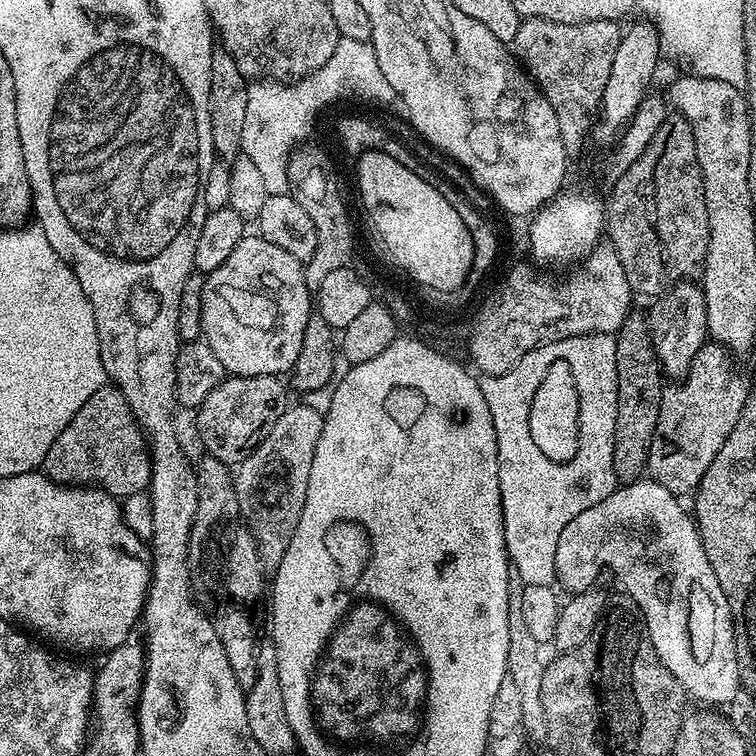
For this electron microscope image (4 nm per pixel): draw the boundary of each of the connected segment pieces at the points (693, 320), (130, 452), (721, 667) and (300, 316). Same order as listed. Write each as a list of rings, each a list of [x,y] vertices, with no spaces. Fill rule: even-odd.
[[[680,282],[676,288],[665,291],[655,301],[652,312],[647,313],[648,329],[652,332],[654,348],[660,359],[660,371],[665,377],[682,378],[690,370],[698,350],[709,339],[708,318],[704,289],[696,282]]]
[[[105,386],[94,390],[94,394],[90,394],[90,398],[86,398],[86,402],[74,414],[74,418],[70,418],[66,430],[62,430],[62,434],[58,434],[58,438],[54,438],[54,446],[50,446],[50,450],[46,454],[42,471],[55,484],[95,486],[117,498],[138,494],[147,489],[148,483],[152,481],[152,458],[148,454],[144,433],[140,431],[140,425],[137,424],[130,406],[119,388]]]
[[[651,478],[635,480],[633,484],[617,487],[608,497],[597,505],[583,510],[582,514],[571,519],[565,530],[559,535],[557,554],[554,555],[556,579],[569,588],[569,593],[575,594],[591,589],[595,585],[598,574],[603,568],[609,567],[613,556],[624,552],[624,528],[636,528],[632,536],[636,540],[644,540],[644,532],[648,532],[648,524],[652,524],[652,576],[648,576],[648,612],[656,612],[652,616],[652,630],[649,632],[652,645],[661,663],[678,678],[685,693],[696,700],[701,700],[704,706],[720,706],[728,704],[741,691],[740,671],[736,661],[736,635],[732,625],[732,611],[728,605],[728,596],[722,590],[718,578],[714,574],[714,566],[710,566],[710,558],[706,558],[706,550],[700,541],[700,531],[696,529],[695,519],[683,508],[681,501],[666,486]],[[680,552],[680,579],[674,582],[672,588],[662,586],[660,576],[669,579],[664,571],[664,560],[672,560]]]
[[[246,234],[230,258],[218,266],[218,270],[203,277],[202,294],[202,339],[214,350],[225,373],[234,376],[272,375],[279,377],[296,365],[302,350],[302,334],[306,322],[314,315],[314,292],[306,286],[304,264],[294,254],[286,254],[282,246],[274,246],[259,234]]]

